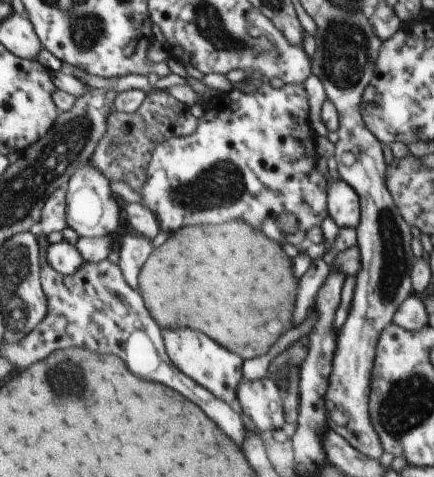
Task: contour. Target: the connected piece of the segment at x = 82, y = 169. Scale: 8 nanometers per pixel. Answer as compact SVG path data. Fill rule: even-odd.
M90 162L81 165L71 177L66 192L67 222L79 237L104 237L112 235L120 227L118 196L110 188L110 180Z

